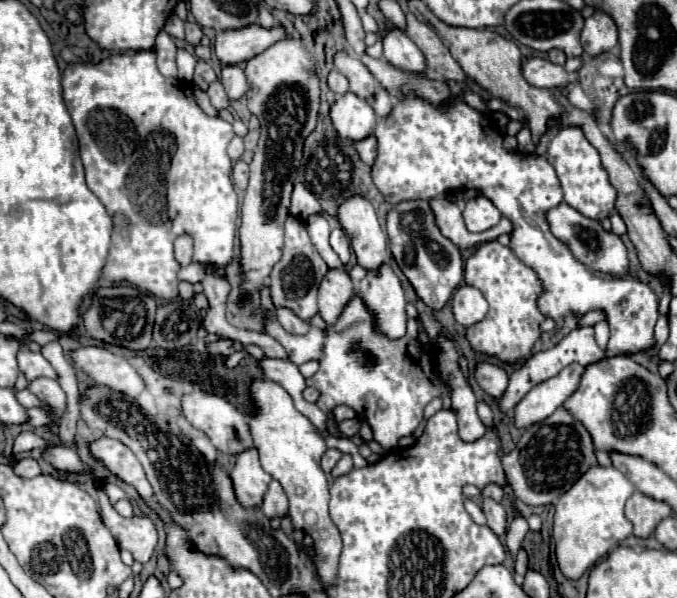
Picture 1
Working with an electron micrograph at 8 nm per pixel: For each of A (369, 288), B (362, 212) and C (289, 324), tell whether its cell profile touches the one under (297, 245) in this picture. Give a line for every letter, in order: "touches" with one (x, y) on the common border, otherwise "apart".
A: apart
B: apart
C: touches (295, 312)

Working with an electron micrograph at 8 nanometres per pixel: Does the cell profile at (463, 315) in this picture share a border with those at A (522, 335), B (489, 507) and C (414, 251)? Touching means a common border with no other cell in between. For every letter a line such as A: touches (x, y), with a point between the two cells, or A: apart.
A: touches (484, 299)
B: apart
C: touches (455, 289)

